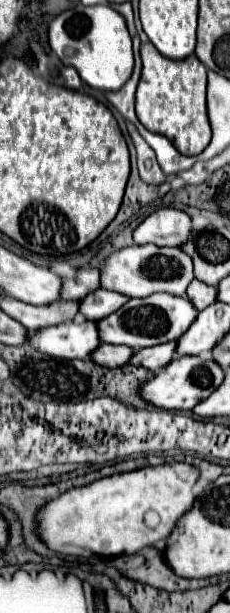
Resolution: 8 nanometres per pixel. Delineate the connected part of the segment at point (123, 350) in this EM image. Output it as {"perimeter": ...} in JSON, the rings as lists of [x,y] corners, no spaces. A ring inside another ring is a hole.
{"perimeter":[[[103,343],[103,347],[99,347],[99,351],[95,351],[95,355],[91,355],[91,359],[95,363],[105,365],[105,367],[123,367],[123,365],[127,365],[131,361],[133,353],[135,351],[131,347]]]}

